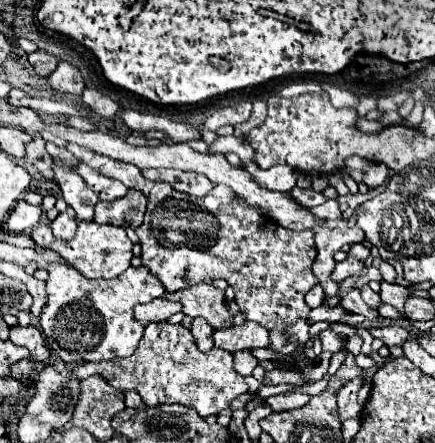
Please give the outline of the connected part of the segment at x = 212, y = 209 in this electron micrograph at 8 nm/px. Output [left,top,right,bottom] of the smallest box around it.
[67,144,317,344]

